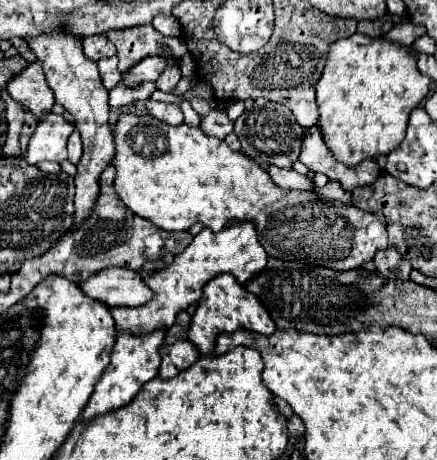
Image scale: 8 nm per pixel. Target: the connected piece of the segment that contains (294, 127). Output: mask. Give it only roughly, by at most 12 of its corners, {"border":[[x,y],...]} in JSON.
{"border":[[275,102],[235,120],[241,150],[261,166],[291,168],[305,128]]}

